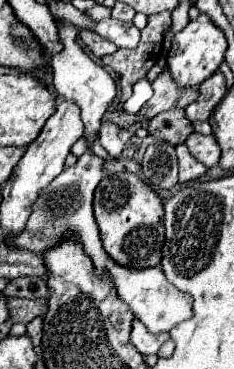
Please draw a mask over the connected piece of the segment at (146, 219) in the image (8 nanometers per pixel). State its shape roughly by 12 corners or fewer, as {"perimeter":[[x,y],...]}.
{"perimeter":[[131,172],[105,176],[93,210],[103,250],[161,264],[163,202]]}

